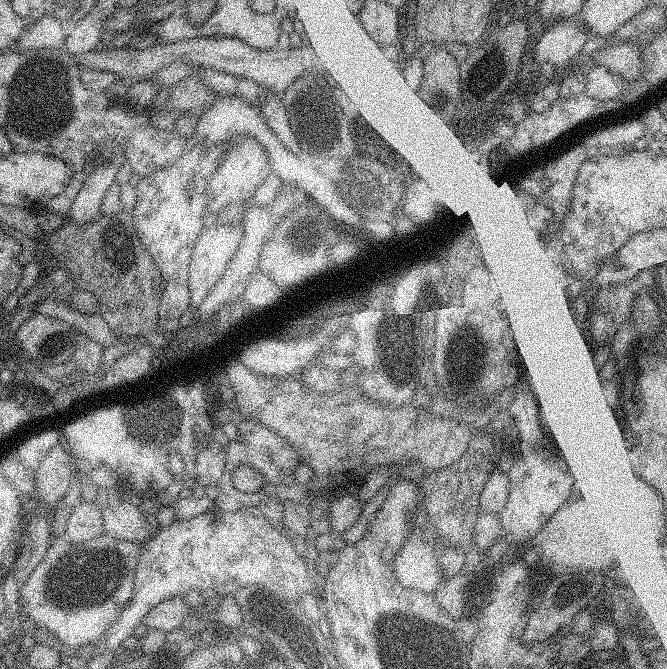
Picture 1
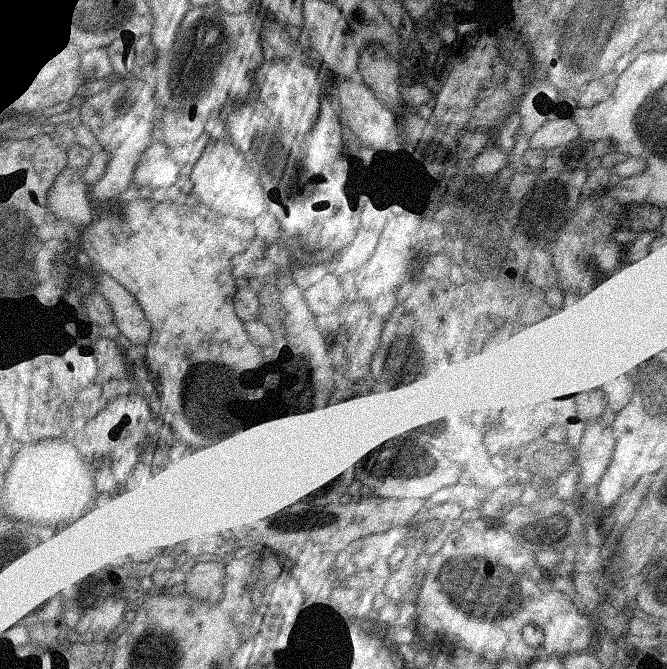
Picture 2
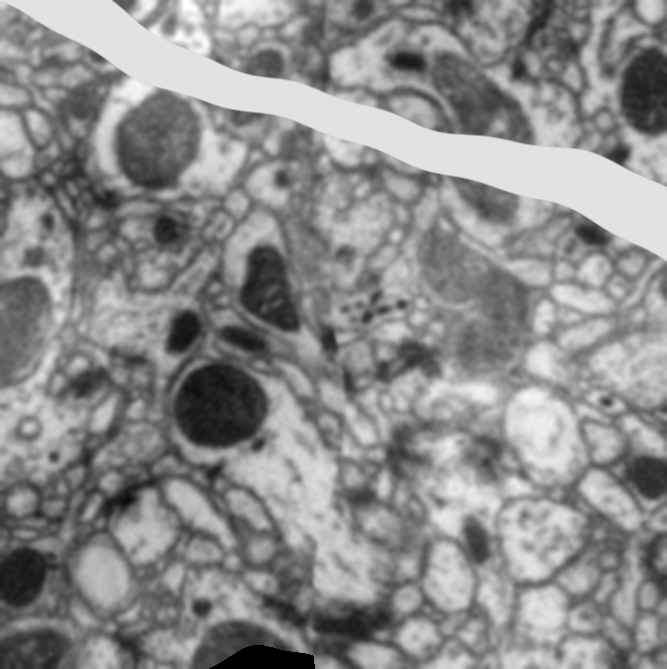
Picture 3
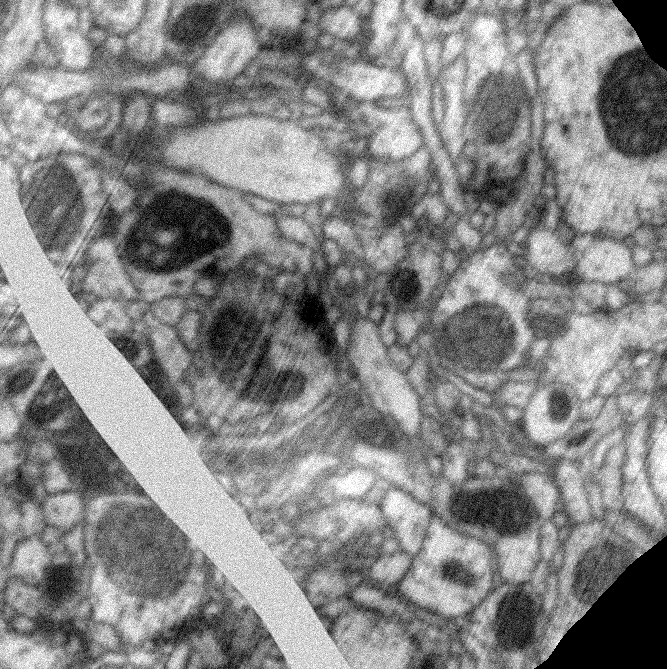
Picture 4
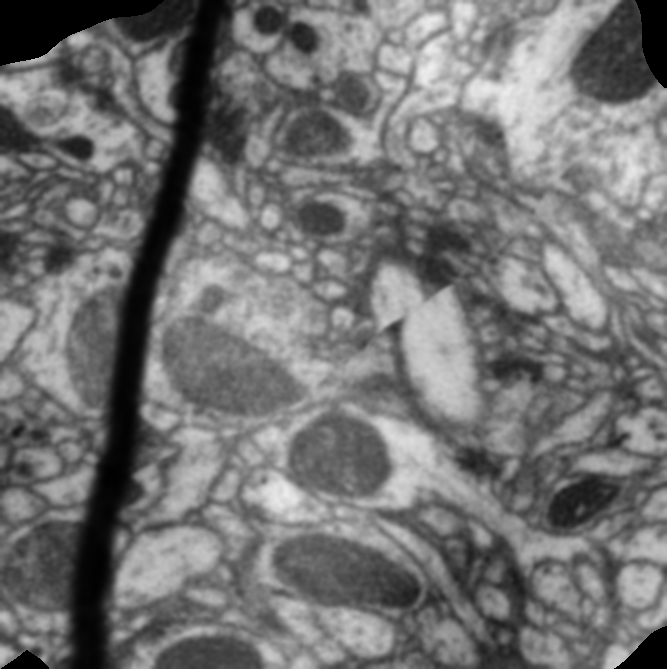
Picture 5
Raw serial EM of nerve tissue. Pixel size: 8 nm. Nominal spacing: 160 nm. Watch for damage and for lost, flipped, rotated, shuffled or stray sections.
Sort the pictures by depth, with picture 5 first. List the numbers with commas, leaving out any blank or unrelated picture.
5, 4, 3, 2, 1

